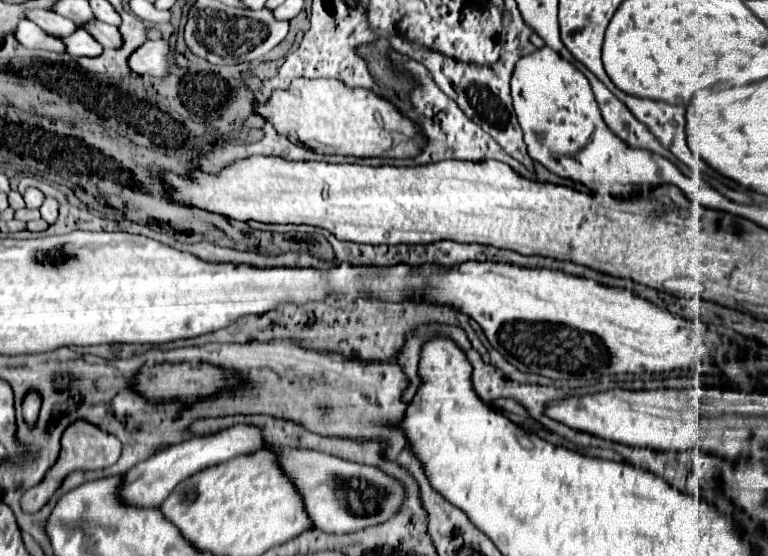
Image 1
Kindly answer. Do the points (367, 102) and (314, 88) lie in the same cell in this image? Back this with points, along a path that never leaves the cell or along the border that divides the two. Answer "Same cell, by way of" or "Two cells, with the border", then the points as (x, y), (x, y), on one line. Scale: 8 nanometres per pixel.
Same cell, by way of (342, 91)

